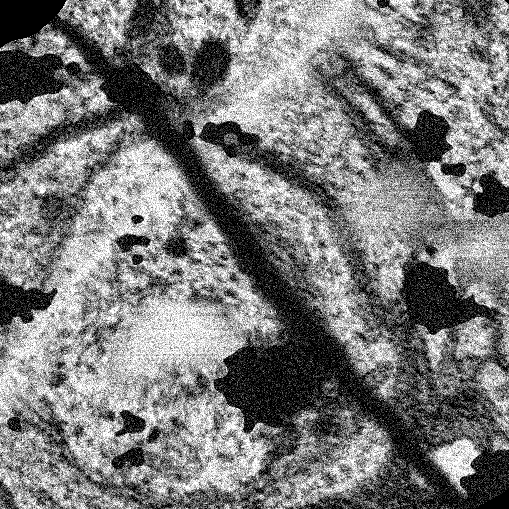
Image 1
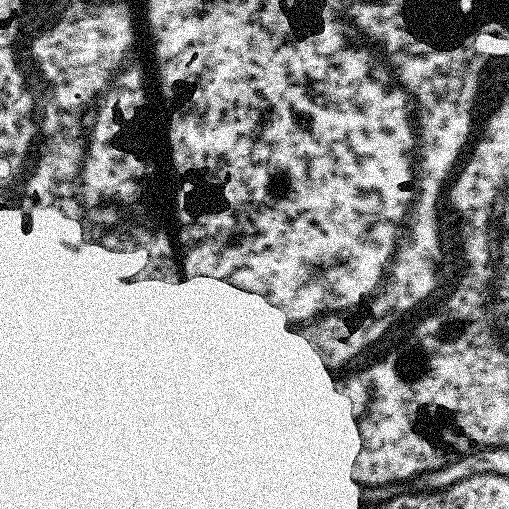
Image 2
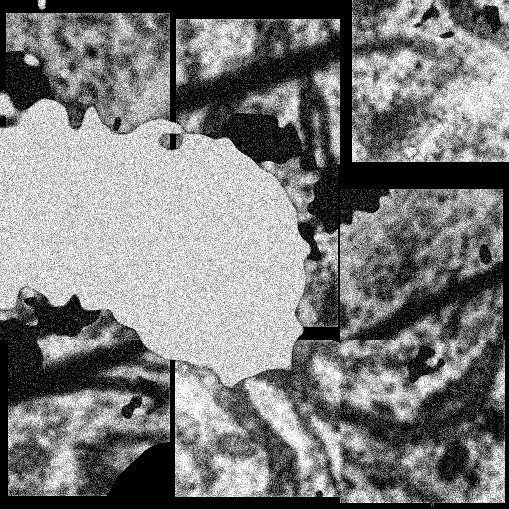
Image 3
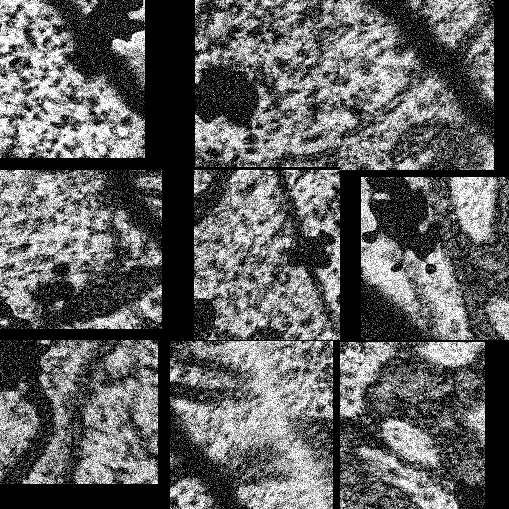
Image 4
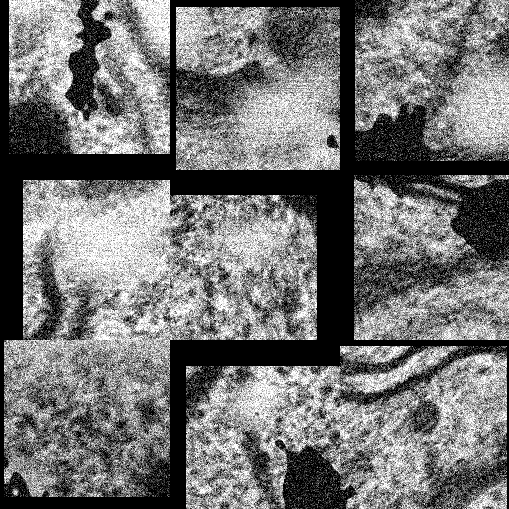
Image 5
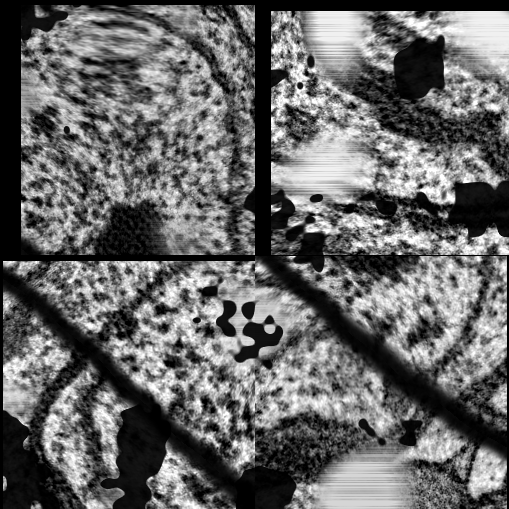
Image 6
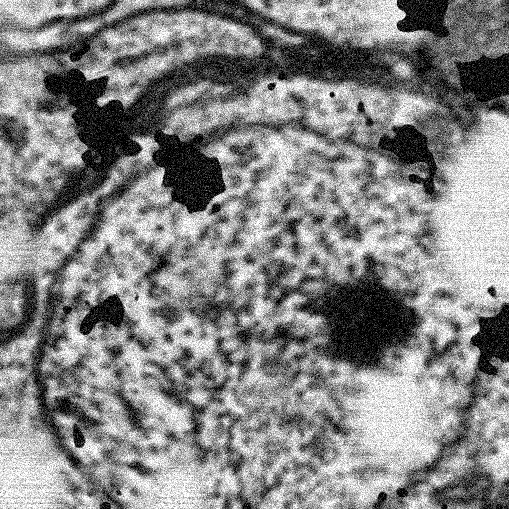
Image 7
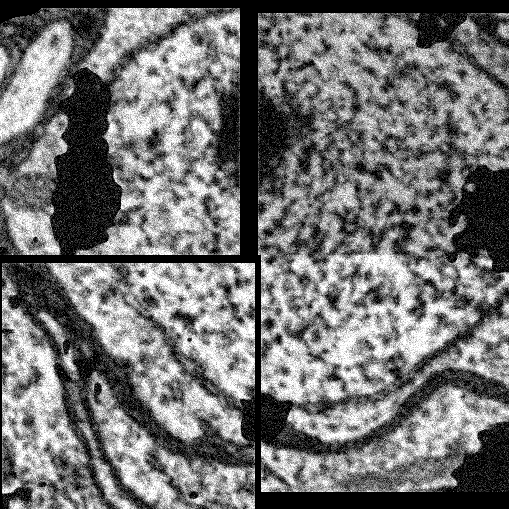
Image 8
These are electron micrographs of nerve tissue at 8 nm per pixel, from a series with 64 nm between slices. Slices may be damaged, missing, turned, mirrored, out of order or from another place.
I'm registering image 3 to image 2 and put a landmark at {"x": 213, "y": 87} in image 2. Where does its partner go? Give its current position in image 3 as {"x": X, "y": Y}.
{"x": 67, "y": 40}

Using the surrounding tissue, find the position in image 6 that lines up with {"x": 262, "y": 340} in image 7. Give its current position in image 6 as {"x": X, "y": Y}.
{"x": 64, "y": 206}

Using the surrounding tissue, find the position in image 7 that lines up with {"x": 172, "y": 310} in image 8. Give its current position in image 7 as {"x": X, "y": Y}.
{"x": 259, "y": 144}

